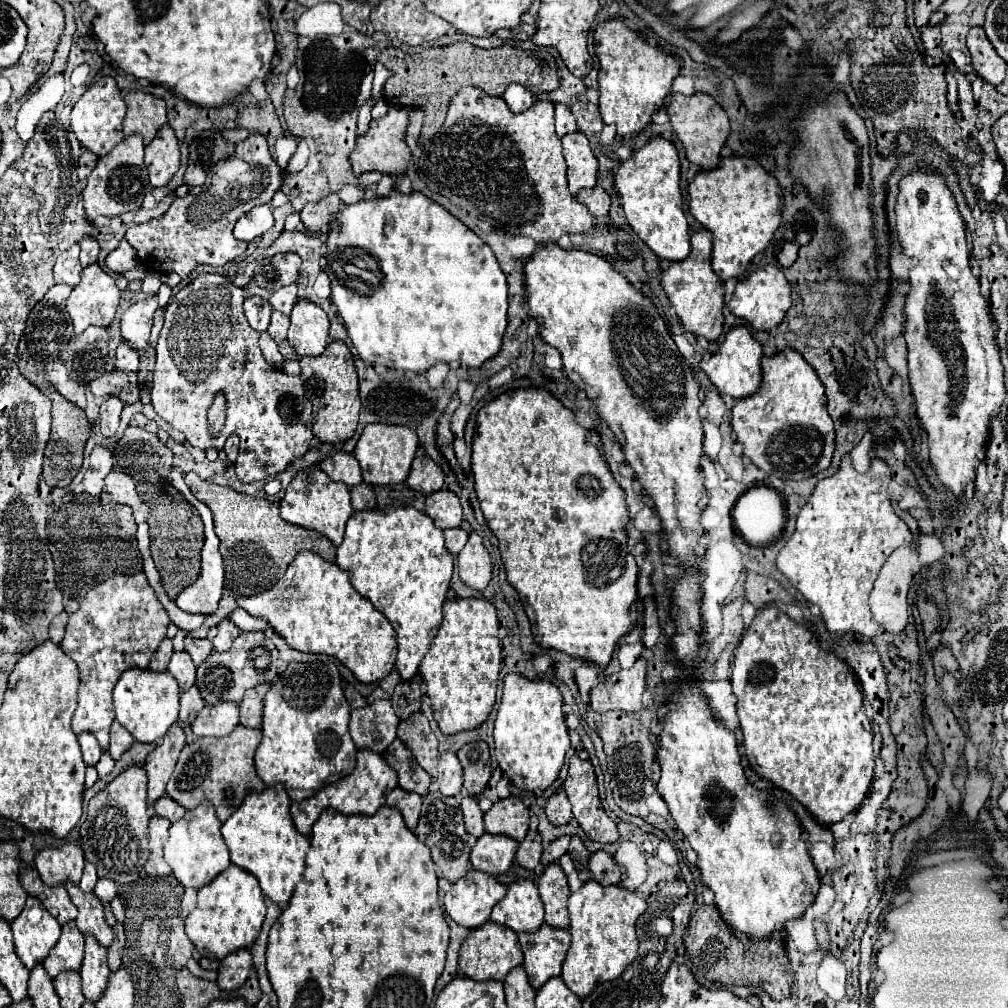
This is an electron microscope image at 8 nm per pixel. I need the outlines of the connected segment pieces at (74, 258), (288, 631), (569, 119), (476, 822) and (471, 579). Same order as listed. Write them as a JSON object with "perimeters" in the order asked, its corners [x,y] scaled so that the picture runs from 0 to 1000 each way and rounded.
{"perimeters":[[[[72,242],[68,248],[64,248],[64,250],[57,256],[55,266],[53,266],[55,276],[57,276],[59,280],[68,282],[68,284],[78,282],[78,272],[80,272],[80,268],[82,268],[82,264],[80,264],[80,260],[78,260],[78,242]]],[[[299,546],[285,562],[281,575],[263,587],[257,587],[257,591],[231,589],[231,593],[235,595],[235,601],[245,607],[261,611],[289,643],[332,651],[354,671],[356,677],[374,677],[392,661],[394,635],[382,609],[352,587],[344,567],[309,546]]],[[[553,103],[553,107],[551,107],[551,129],[555,135],[561,135],[563,131],[572,129],[570,117],[568,117],[564,105],[561,105],[561,103]]],[[[461,788],[461,790],[457,792],[457,804],[459,804],[459,812],[461,812],[461,821],[463,821],[463,825],[465,825],[467,829],[475,831],[475,829],[481,825],[481,821],[479,821],[479,806],[477,806],[477,802],[475,802],[475,798],[473,798],[473,792]]],[[[473,528],[465,530],[465,536],[461,544],[453,550],[453,562],[455,562],[455,571],[459,579],[471,585],[481,585],[485,575],[487,575],[487,554],[485,548],[479,542],[479,536]]]]}

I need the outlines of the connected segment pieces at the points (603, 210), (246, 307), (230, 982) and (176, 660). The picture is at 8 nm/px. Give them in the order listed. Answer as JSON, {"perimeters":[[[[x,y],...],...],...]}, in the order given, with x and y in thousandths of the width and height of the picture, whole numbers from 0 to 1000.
{"perimeters":[[[[594,185],[584,187],[584,188],[582,188],[582,187],[576,188],[576,190],[572,192],[572,198],[574,198],[576,202],[580,202],[580,204],[586,208],[588,214],[600,214],[600,212],[604,210],[604,204],[606,204],[604,192],[602,192],[598,187],[594,187]]],[[[247,294],[243,296],[243,302],[241,302],[241,310],[247,317],[247,323],[255,329],[261,329],[265,327],[267,323],[267,313],[269,313],[269,302],[263,298],[263,296],[257,296],[257,294]]],[[[235,942],[229,944],[225,950],[219,952],[217,958],[217,968],[215,968],[215,976],[219,982],[233,982],[237,978],[243,976],[247,964],[251,958],[251,950],[247,942]]],[[[172,647],[166,665],[176,673],[180,685],[188,685],[193,679],[193,659],[188,647]]]]}

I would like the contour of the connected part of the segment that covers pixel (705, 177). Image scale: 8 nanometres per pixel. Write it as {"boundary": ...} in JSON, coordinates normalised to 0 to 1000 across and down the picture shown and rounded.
{"boundary":[[[739,155],[715,159],[707,169],[695,169],[684,183],[686,212],[707,230],[707,268],[715,278],[739,270],[749,252],[757,250],[775,222],[775,187],[759,167]]]}

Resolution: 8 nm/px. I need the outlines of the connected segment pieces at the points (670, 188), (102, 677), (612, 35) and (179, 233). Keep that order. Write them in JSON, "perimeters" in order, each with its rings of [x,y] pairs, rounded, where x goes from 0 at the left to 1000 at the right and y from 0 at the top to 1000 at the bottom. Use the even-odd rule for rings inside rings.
{"perimeters":[[[[650,135],[628,155],[616,161],[610,173],[610,187],[616,194],[616,204],[630,232],[658,258],[674,260],[686,250],[684,222],[678,212],[678,194],[674,188],[674,153],[668,141]]],[[[142,565],[130,571],[110,571],[80,593],[61,637],[63,647],[76,657],[80,669],[78,698],[72,708],[72,724],[76,728],[88,724],[94,728],[102,744],[108,740],[108,720],[114,714],[110,692],[112,681],[126,663],[148,661],[150,651],[164,633],[166,619],[168,611],[148,581]]],[[[616,18],[596,22],[590,28],[590,54],[594,58],[594,109],[600,123],[610,123],[614,135],[630,133],[646,123],[648,113],[658,105],[670,75],[674,75],[674,62],[644,46],[628,30],[620,28]]],[[[249,133],[233,143],[233,151],[227,157],[213,163],[201,185],[189,187],[182,196],[174,196],[160,216],[130,224],[124,236],[136,248],[140,262],[150,270],[174,270],[186,276],[195,264],[221,264],[245,248],[245,240],[231,236],[233,216],[255,202],[269,200],[281,179],[283,173],[271,159],[263,135]]]]}

